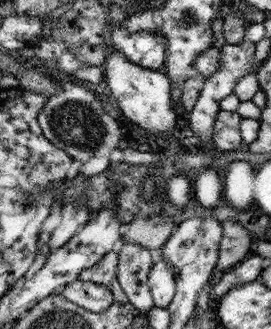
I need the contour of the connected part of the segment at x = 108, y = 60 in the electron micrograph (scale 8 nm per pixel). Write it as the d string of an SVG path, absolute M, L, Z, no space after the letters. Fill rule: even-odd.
M109 37L102 42L106 57L101 64L103 81L107 82L111 94L116 98L123 114L153 134L157 132L171 132L175 128L177 112L172 107L171 83L168 76L159 70L151 70L139 64L133 64L122 52L119 52Z

